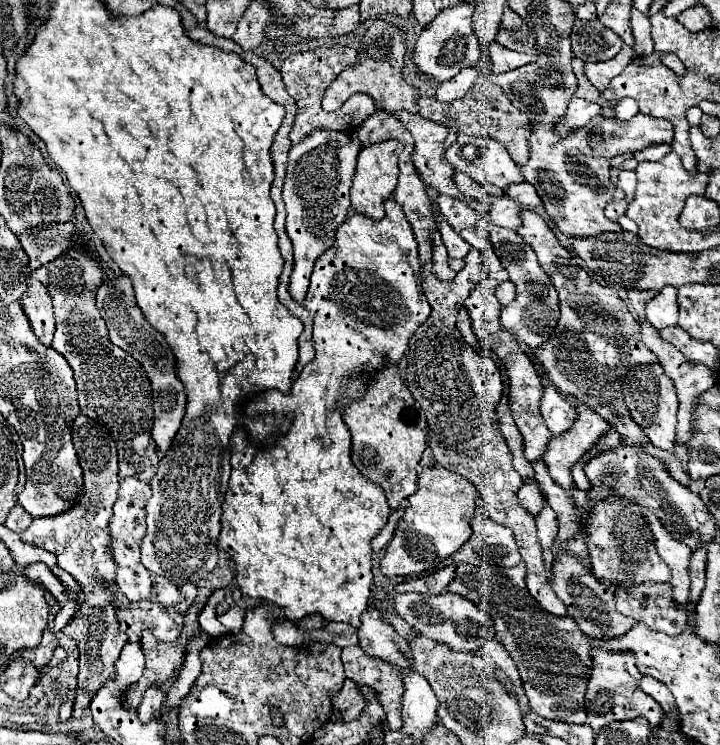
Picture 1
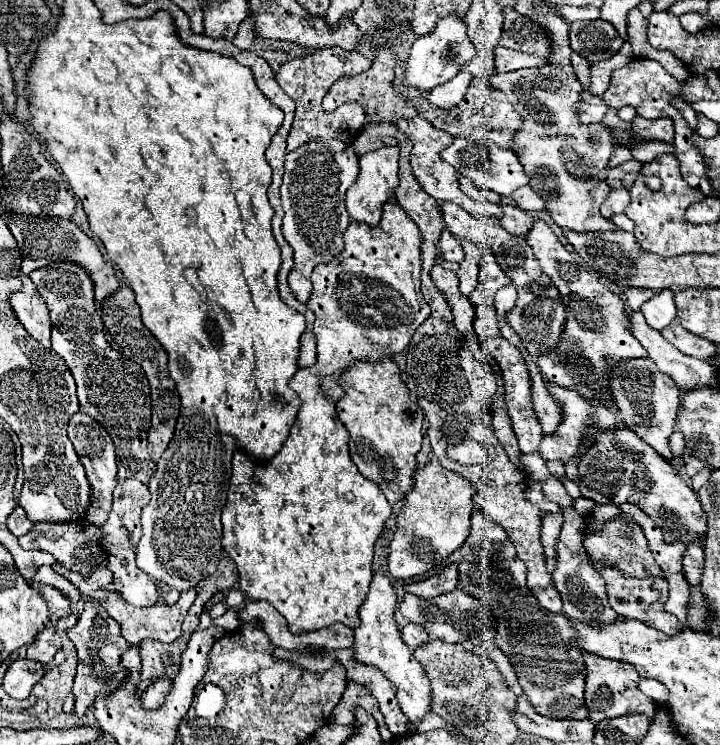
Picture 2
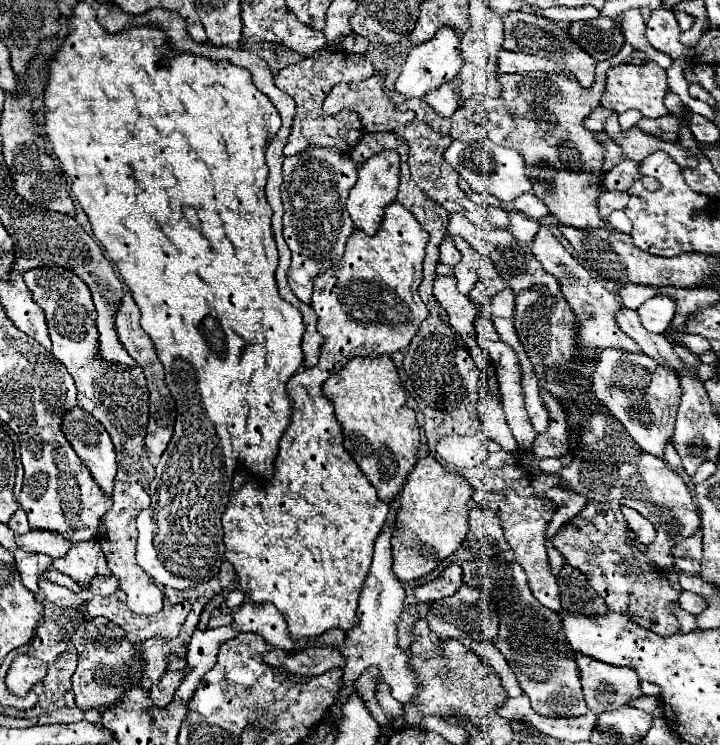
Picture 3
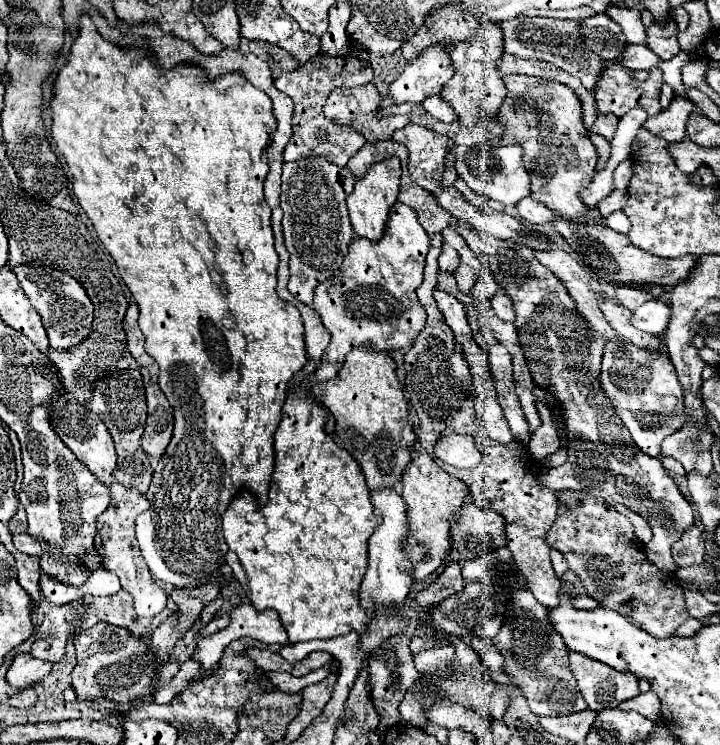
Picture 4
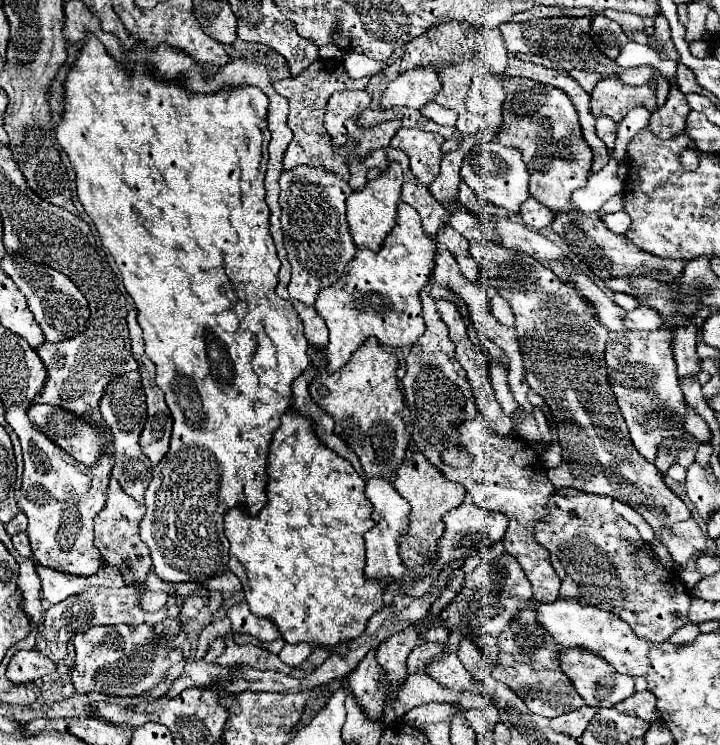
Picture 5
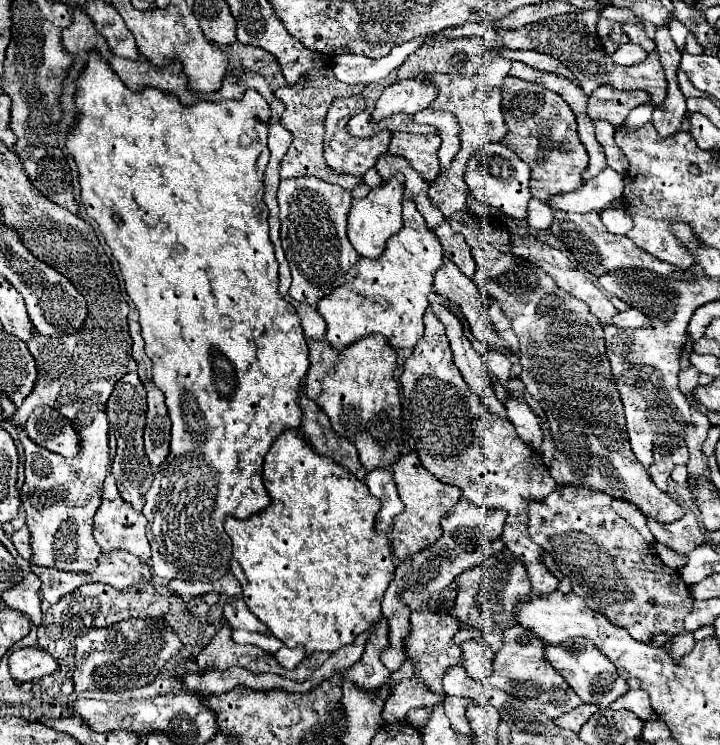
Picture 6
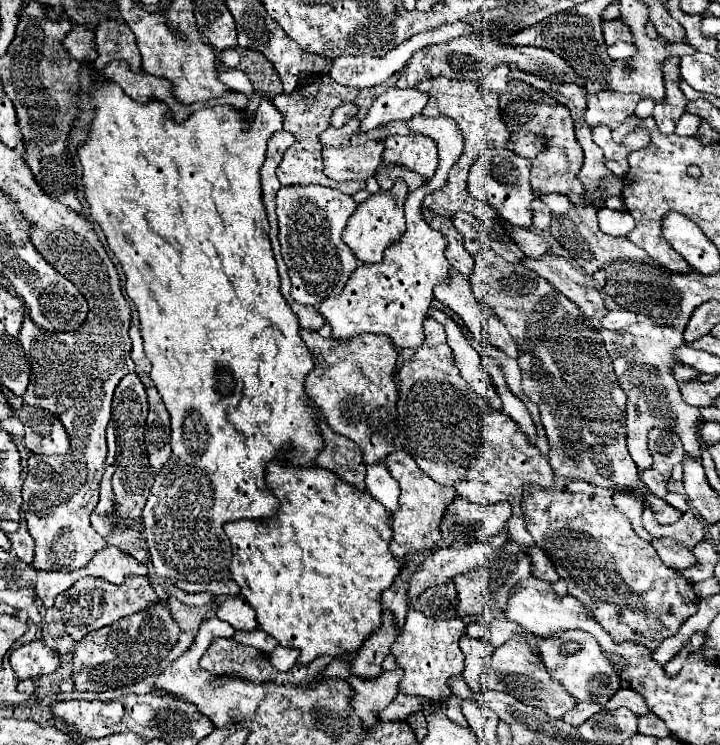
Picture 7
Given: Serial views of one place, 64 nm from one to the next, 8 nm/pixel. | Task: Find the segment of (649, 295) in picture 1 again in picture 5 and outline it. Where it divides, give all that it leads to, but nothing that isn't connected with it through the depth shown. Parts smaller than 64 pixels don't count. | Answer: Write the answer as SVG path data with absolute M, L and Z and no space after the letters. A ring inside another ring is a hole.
M616 292L616 294L614 294L614 302L616 302L620 308L624 308L626 312L630 312L630 310L634 310L634 308L638 306L638 300L636 300L634 296L620 294L620 292Z

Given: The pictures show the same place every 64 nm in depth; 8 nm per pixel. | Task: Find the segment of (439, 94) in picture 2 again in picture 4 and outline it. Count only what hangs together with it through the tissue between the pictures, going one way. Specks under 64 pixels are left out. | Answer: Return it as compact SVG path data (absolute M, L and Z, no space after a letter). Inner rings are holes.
M432 96L432 98L426 98L422 102L422 108L432 114L434 118L438 118L440 122L456 122L456 112L440 98L440 96Z

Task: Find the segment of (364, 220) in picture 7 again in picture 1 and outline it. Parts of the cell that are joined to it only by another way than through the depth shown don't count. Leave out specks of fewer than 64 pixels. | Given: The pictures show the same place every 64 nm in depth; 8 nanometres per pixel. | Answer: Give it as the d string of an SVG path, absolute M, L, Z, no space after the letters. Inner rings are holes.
M386 140L374 146L368 146L358 156L358 168L354 174L354 182L350 188L350 210L356 214L364 214L372 220L384 218L384 200L396 188L398 180L398 156L402 152L402 144L398 140Z

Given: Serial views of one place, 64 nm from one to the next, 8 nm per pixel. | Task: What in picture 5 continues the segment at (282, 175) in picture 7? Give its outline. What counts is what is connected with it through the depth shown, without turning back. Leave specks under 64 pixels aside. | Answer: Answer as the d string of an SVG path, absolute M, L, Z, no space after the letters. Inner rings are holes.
M314 62L310 68L306 68L304 72L300 72L296 78L286 78L286 80L278 80L274 82L274 90L280 96L288 96L290 102L290 112L288 112L288 126L294 132L294 138L284 154L284 170L292 170L298 164L306 164L306 166L314 166L314 168L324 168L328 172L332 172L334 176L338 176L349 182L350 172L348 166L344 166L344 162L340 162L340 158L332 158L332 146L330 146L330 138L328 132L324 130L324 108L328 104L328 98L334 92L344 92L344 90L364 90L368 84L368 78L360 78L356 82L352 82L346 74L342 64L328 64L328 62Z

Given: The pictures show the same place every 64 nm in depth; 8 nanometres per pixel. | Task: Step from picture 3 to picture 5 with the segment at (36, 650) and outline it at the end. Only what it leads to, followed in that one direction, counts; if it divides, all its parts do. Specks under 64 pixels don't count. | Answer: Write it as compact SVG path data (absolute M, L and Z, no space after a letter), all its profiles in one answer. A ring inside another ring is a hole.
M124 586L124 588L86 588L84 592L70 596L66 600L62 600L60 604L50 606L44 612L44 618L38 626L38 634L36 634L36 650L46 654L50 660L60 662L66 656L66 646L70 642L72 636L76 636L78 632L86 632L92 626L114 626L114 624L158 624L168 616L166 608L158 610L158 612L144 612L140 606L140 590L136 590L134 586Z

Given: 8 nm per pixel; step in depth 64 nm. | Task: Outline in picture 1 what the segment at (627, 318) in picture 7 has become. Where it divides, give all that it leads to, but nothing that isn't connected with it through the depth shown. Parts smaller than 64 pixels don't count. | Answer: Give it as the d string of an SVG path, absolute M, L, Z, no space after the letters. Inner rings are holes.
M666 286L646 304L646 320L662 330L668 326L678 324L678 302L676 302L676 288Z

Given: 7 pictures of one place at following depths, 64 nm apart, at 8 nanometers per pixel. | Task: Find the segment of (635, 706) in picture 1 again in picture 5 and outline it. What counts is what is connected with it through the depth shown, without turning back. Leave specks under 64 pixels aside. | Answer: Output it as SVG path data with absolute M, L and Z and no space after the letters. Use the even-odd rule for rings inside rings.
M562 648L558 652L558 662L560 662L560 670L572 680L574 688L578 690L578 694L584 698L588 706L612 708L616 702L634 694L634 678L618 674L604 658L600 658L594 652L588 652L584 648Z

